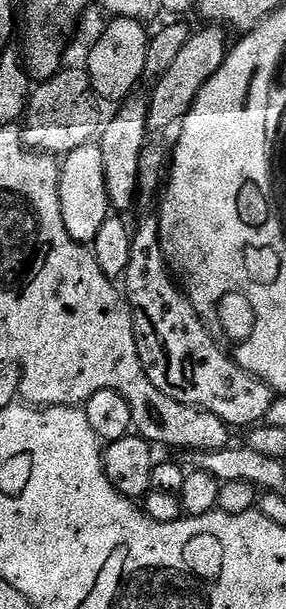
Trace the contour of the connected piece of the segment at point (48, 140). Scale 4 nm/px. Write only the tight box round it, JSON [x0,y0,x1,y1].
[21,69,103,157]

